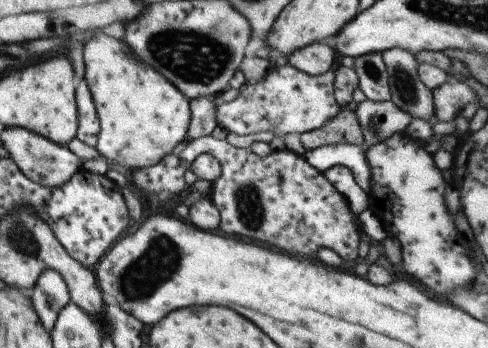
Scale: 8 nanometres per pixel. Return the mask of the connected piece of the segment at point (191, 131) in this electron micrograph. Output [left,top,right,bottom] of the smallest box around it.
[185,97,216,141]

